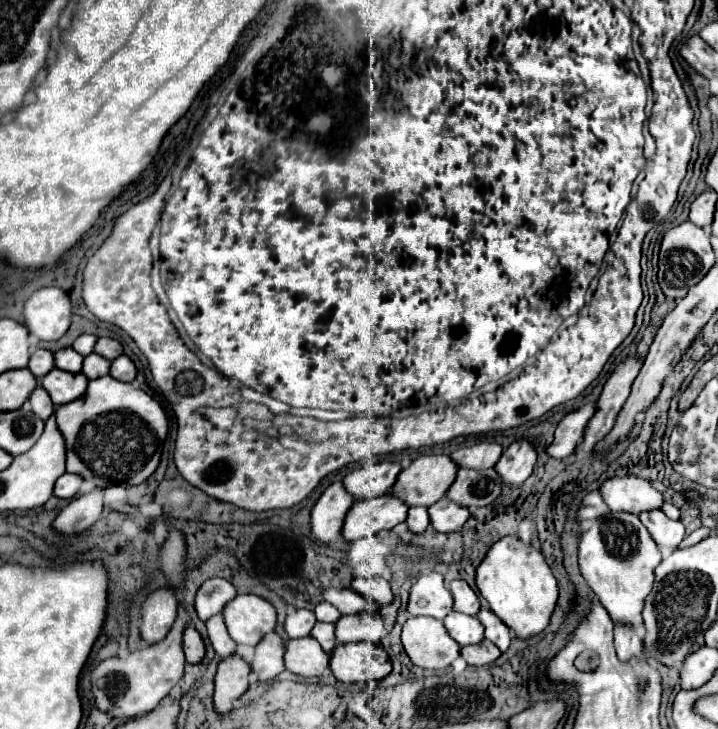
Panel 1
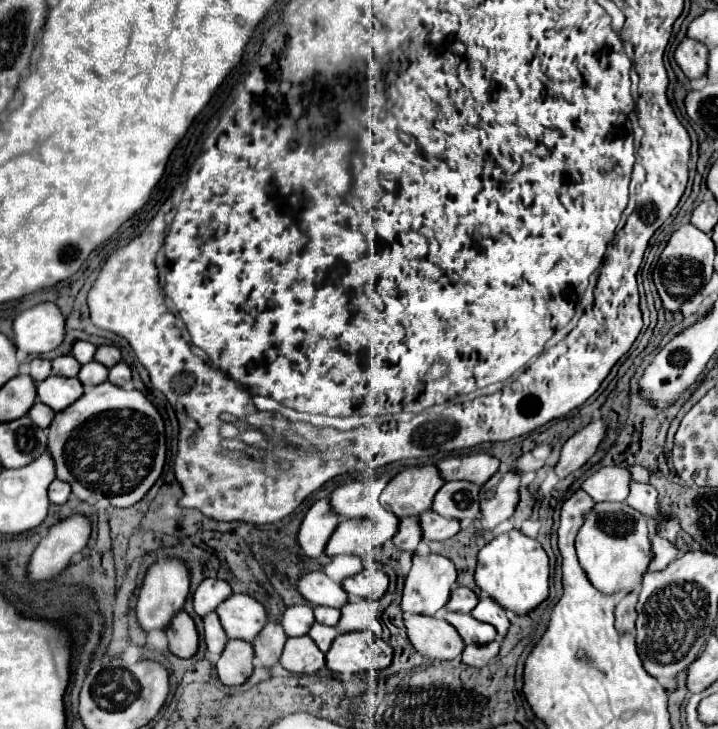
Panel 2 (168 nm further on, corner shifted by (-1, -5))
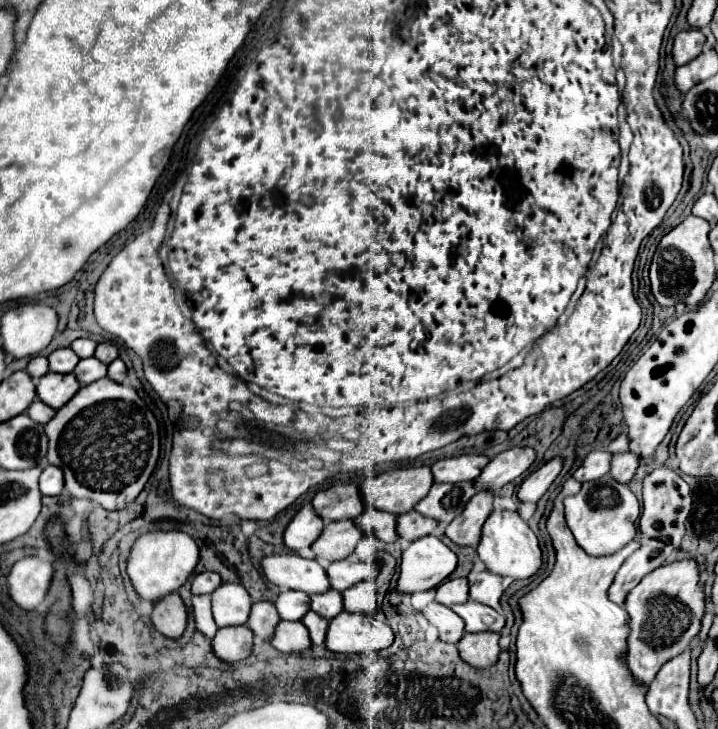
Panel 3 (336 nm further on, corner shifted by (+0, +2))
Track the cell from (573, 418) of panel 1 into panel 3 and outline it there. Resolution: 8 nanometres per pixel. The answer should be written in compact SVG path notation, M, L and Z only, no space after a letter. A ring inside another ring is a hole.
M510 447L498 453L476 479L478 489L498 491L506 483L518 479L534 463L536 451L532 447Z

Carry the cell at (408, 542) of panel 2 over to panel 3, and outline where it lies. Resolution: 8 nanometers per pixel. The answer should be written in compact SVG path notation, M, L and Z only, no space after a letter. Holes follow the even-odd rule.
M368 507L366 513L356 519L356 523L364 529L366 535L374 535L380 541L392 543L398 541L398 531L396 531L396 517L392 513L384 513L378 509Z

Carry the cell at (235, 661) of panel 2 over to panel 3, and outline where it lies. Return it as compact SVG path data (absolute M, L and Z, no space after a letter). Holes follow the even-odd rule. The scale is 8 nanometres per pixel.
M242 625L218 629L218 633L212 641L214 655L228 665L240 663L240 661L248 659L252 653L252 637L254 637L252 631Z

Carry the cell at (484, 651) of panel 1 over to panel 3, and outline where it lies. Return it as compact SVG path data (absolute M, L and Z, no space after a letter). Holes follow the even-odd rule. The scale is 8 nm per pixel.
M486 631L486 633L464 633L464 637L458 643L460 657L470 663L472 667L488 667L494 665L500 653L498 647L498 633Z

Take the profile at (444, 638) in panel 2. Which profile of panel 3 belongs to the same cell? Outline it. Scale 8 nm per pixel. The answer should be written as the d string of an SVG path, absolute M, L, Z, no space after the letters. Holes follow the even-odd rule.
M432 601L420 613L428 619L428 623L432 623L438 629L440 641L458 643L462 639L464 621L460 621L460 617L456 613L452 613L450 607L444 607L444 605Z

